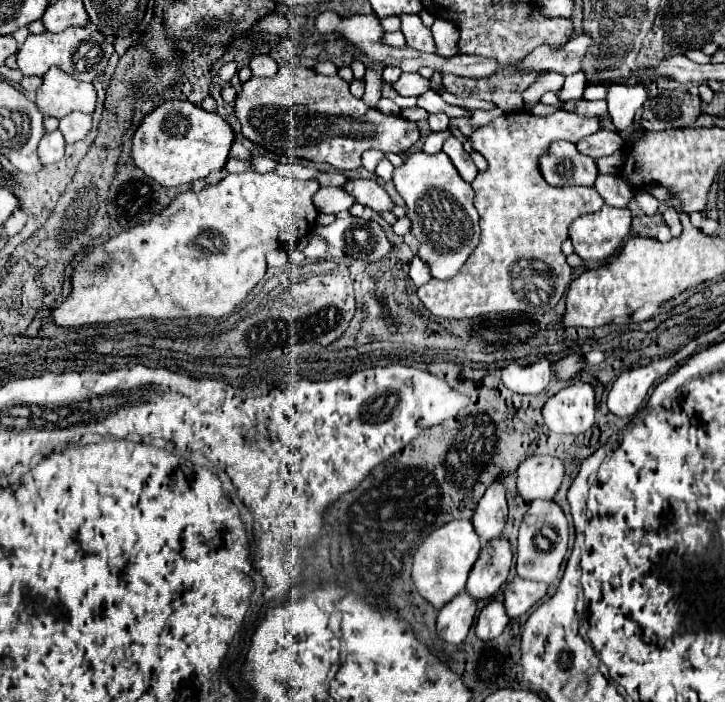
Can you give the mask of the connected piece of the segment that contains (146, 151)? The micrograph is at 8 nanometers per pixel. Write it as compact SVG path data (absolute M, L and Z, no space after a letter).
M168 100L142 120L134 134L132 156L136 166L158 184L182 186L222 170L228 162L232 142L234 130L220 114L206 112L188 100Z

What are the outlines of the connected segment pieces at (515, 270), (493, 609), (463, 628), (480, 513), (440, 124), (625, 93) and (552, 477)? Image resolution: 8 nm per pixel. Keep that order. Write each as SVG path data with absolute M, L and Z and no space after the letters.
M520 110L496 118L470 136L474 150L488 160L488 170L478 172L472 182L482 240L460 268L460 274L448 280L432 278L418 288L418 298L434 316L478 318L493 312L542 314L560 302L572 282L572 266L566 262L560 246L568 238L570 224L578 216L598 212L604 200L596 188L550 186L540 174L538 162L554 140L578 142L598 130L602 130L602 122L596 116L586 118L566 110L534 116Z
M492 600L490 604L486 604L482 608L482 612L480 612L478 620L476 620L476 636L480 640L494 640L504 632L508 620L510 618L508 618L502 602Z
M466 592L452 598L438 614L436 634L448 644L462 644L468 636L468 630L476 616L476 600L472 600Z
M496 480L480 498L478 508L472 516L472 524L480 540L490 542L492 538L502 536L506 518L508 518L508 506L506 506L506 496L504 496L504 484Z
M434 114L428 118L428 124L430 124L430 130L433 132L444 131L449 128L450 118L446 114Z
M614 84L608 88L608 112L616 130L626 130L634 124L636 112L648 99L648 90L642 84Z
M530 456L518 466L516 476L520 498L524 498L526 502L532 502L536 498L552 500L564 478L564 466L554 456Z

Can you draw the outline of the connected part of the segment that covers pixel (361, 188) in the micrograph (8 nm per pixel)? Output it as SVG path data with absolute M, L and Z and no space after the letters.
M368 178L348 180L344 190L348 190L356 198L356 202L366 204L376 212L390 212L396 206L394 200L388 196L388 192L380 184L376 184L374 180L368 180Z

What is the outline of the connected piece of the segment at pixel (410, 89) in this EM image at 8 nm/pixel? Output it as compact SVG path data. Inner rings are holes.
M402 74L398 82L392 84L392 88L400 96L420 96L430 90L430 82L424 80L420 74Z

